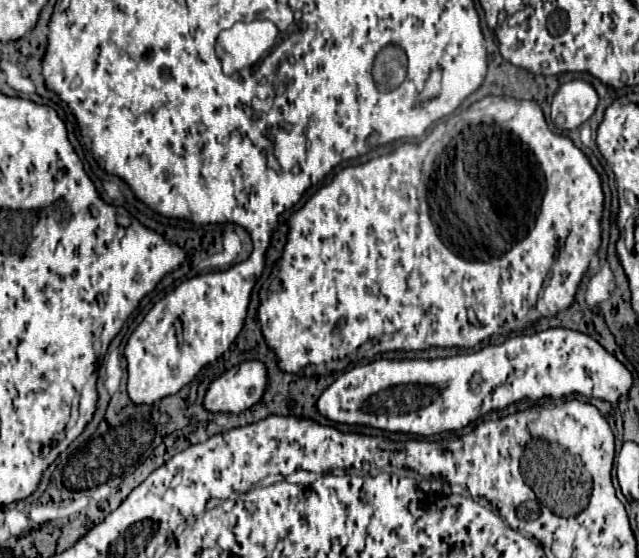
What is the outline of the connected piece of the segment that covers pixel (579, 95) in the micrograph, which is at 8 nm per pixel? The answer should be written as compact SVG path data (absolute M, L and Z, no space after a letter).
M574 79L564 83L554 99L550 119L560 131L574 131L586 123L598 105L598 95L594 87L586 81Z

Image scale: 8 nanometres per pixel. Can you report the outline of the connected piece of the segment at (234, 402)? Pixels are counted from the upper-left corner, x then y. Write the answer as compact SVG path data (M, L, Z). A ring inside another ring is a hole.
M244 361L210 383L204 397L204 407L208 411L240 413L256 405L266 389L266 365L262 361Z

